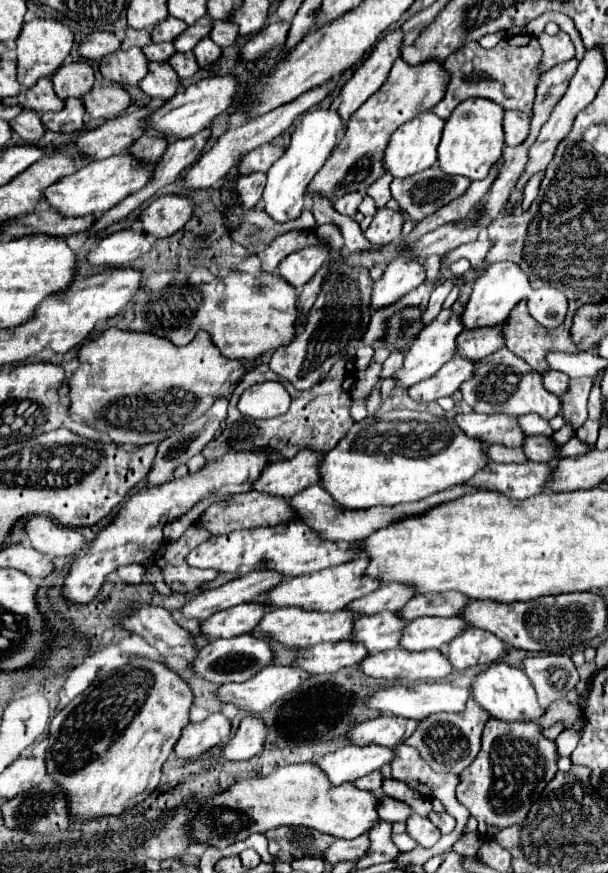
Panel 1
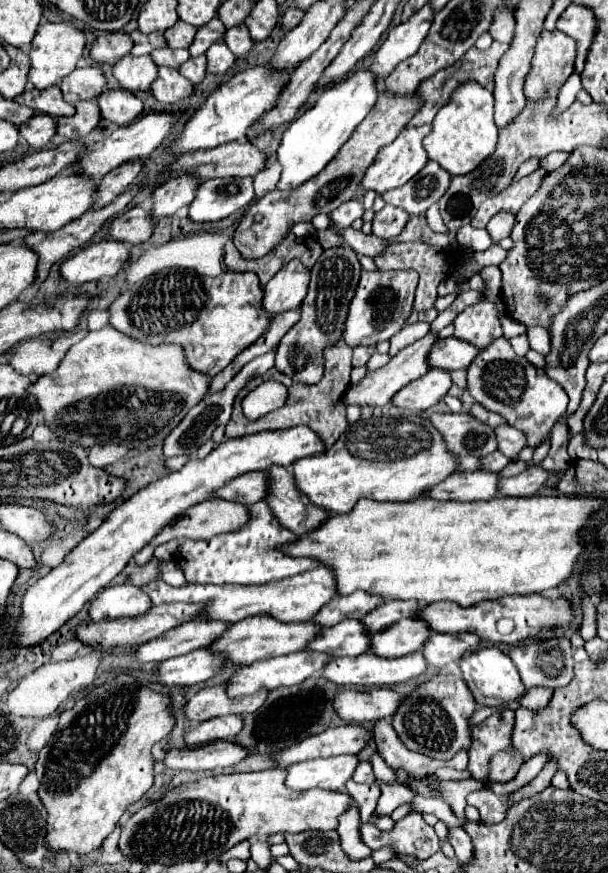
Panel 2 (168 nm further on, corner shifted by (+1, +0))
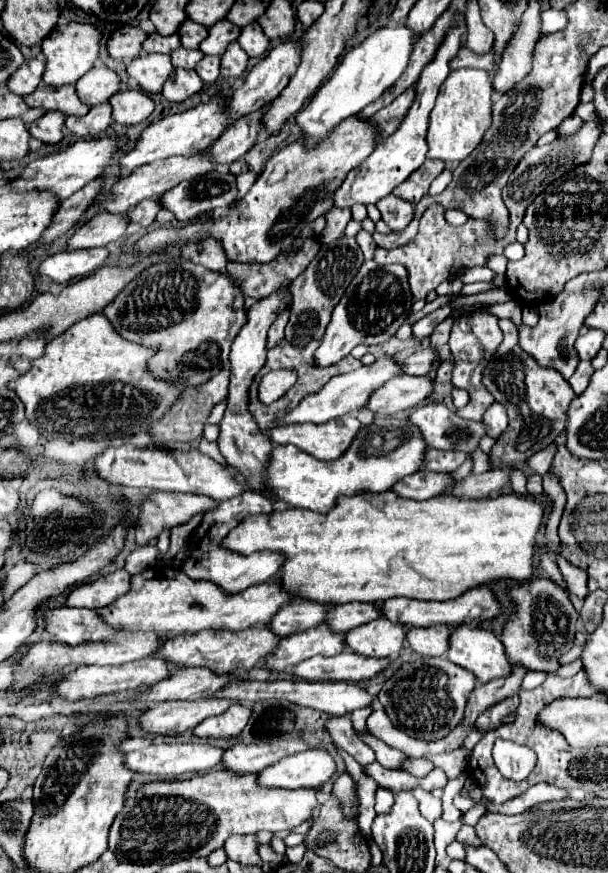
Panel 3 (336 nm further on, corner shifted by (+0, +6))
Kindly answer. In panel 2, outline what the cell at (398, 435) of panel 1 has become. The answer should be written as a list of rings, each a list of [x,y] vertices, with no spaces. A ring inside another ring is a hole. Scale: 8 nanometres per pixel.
[[[416,412],[408,416],[372,416],[358,420],[320,456],[294,462],[298,490],[330,514],[346,514],[362,498],[376,502],[408,502],[420,498],[432,484],[440,484],[456,470],[458,458],[448,452],[448,444],[432,428],[432,422]]]

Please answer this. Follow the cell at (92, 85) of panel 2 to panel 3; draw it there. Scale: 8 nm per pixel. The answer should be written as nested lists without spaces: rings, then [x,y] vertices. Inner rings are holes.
[[[95,66],[77,84],[77,94],[83,104],[95,106],[107,102],[121,88],[121,78],[107,66]]]

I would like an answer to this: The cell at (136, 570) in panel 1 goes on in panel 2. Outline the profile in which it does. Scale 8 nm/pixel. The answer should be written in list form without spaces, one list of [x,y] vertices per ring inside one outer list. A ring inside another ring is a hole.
[[[212,498],[212,500],[206,500],[202,504],[196,504],[192,508],[186,510],[186,514],[176,520],[174,524],[166,526],[158,536],[156,540],[152,540],[144,550],[140,550],[136,556],[134,556],[134,562],[136,566],[144,566],[152,560],[152,554],[154,554],[154,548],[162,542],[168,542],[168,540],[208,540],[212,536],[218,536],[222,532],[236,532],[236,528],[240,528],[240,524],[244,524],[244,520],[248,520],[248,508],[242,506],[242,504],[236,504],[236,502],[228,502],[228,500],[220,500],[220,498]]]

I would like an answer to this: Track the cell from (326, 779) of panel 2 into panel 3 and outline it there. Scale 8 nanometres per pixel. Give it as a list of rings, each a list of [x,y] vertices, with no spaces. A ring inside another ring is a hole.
[[[307,750],[305,754],[291,754],[267,766],[257,774],[257,784],[265,788],[319,788],[335,774],[335,762],[325,750]]]

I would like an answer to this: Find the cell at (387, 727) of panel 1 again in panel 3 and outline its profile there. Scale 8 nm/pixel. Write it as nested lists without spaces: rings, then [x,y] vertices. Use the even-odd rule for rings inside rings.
[[[301,738],[293,740],[275,740],[271,744],[241,744],[237,742],[235,746],[225,750],[225,758],[221,758],[221,766],[237,776],[241,774],[255,774],[261,772],[263,768],[271,766],[283,756],[297,754],[303,750],[309,750],[311,746],[303,742]]]

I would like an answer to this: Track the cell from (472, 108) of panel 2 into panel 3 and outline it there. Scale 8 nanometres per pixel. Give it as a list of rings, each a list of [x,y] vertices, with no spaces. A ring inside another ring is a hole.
[[[461,68],[451,70],[447,80],[441,84],[437,104],[431,112],[427,144],[429,152],[427,158],[437,158],[443,162],[463,160],[467,158],[481,142],[483,132],[487,132],[491,124],[491,76],[479,68]]]

